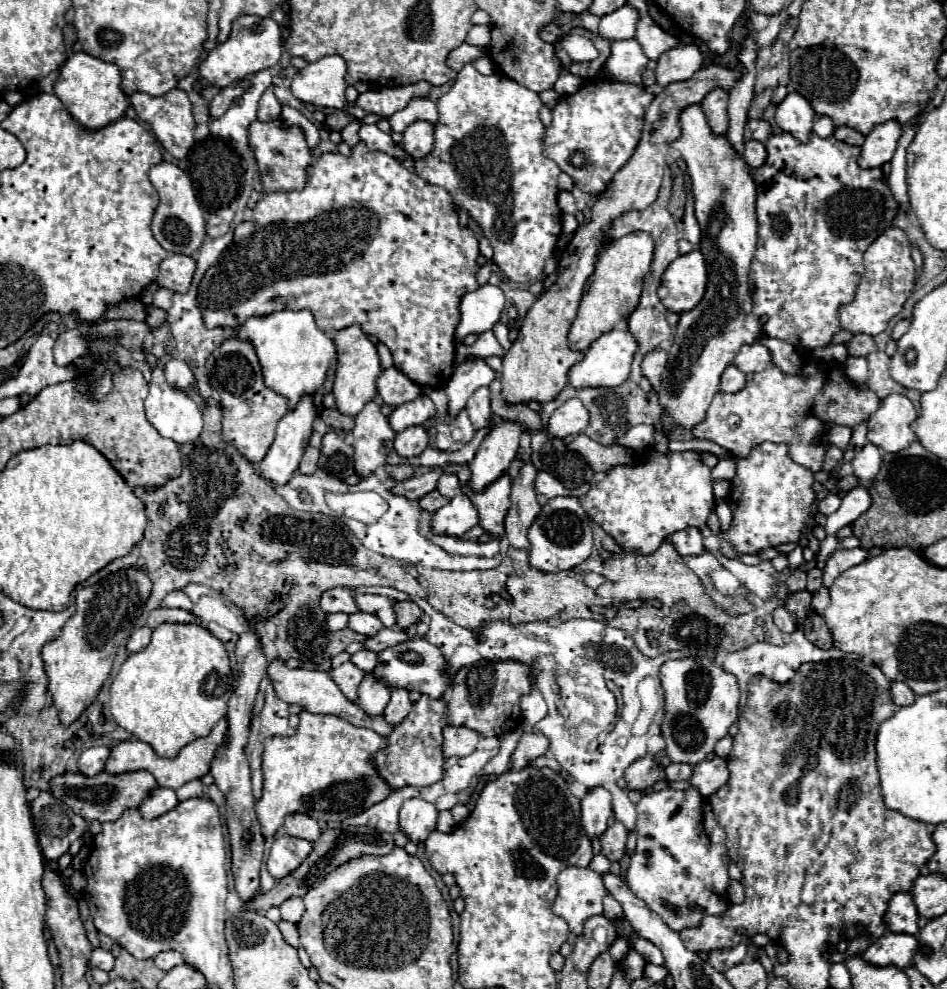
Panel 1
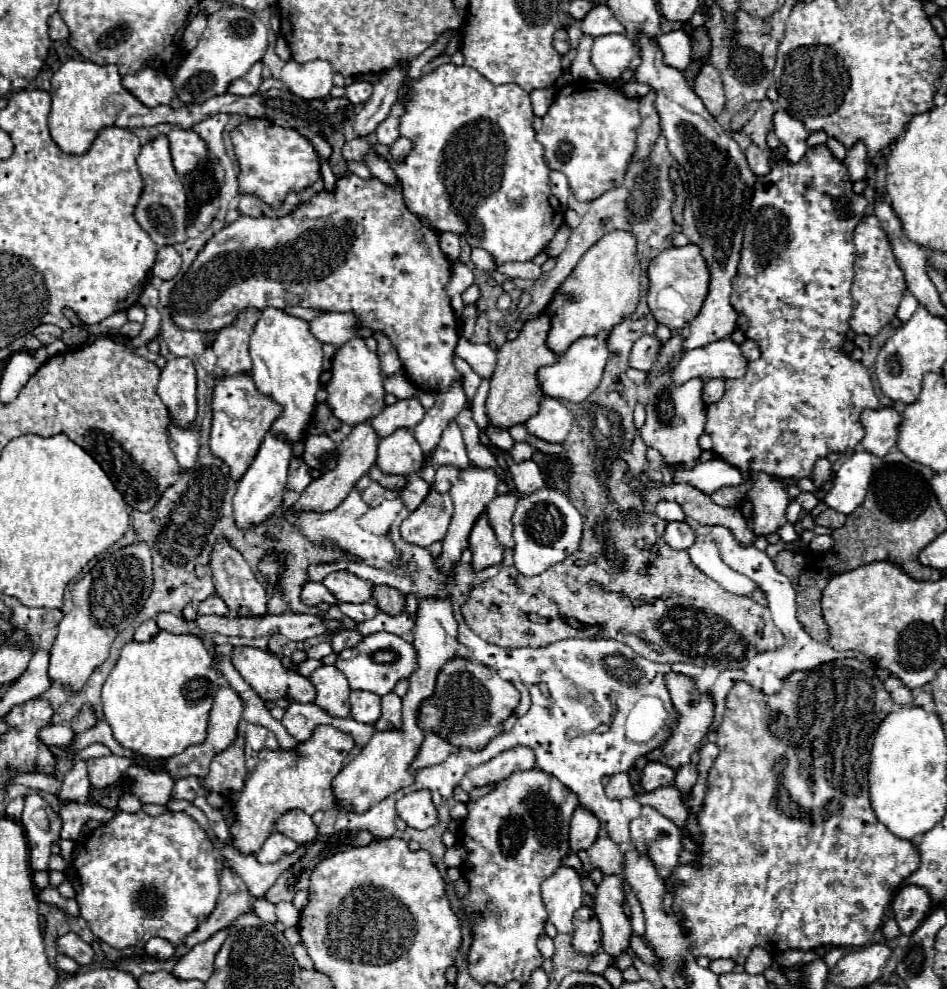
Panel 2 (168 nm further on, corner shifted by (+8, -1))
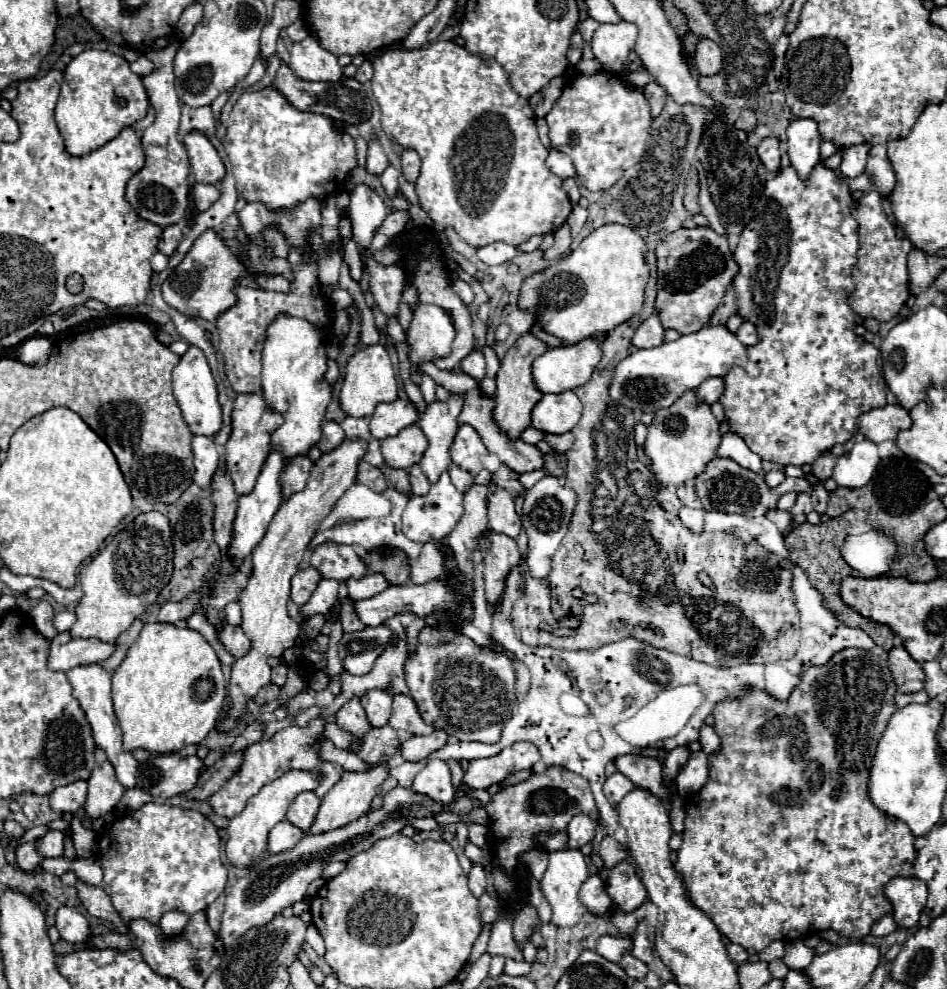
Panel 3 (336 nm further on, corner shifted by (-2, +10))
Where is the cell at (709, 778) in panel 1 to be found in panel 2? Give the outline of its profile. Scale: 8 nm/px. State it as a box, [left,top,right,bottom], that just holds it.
[673,763,697,799]

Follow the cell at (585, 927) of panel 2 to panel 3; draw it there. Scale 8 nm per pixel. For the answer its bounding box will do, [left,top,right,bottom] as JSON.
[579,876,613,918]

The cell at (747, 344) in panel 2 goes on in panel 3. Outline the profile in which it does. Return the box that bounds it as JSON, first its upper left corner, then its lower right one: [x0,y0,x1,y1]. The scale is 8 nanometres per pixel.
[737,322,757,346]

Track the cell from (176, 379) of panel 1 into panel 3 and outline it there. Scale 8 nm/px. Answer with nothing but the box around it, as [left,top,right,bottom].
[173,346,221,436]

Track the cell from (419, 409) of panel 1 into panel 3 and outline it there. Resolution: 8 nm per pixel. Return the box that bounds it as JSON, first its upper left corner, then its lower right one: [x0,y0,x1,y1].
[371,398,421,440]

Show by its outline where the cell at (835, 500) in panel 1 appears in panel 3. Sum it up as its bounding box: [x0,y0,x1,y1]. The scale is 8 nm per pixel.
[695,458,813,516]

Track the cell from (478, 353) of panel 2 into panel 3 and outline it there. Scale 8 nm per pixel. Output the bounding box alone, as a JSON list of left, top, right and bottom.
[483,344,499,378]

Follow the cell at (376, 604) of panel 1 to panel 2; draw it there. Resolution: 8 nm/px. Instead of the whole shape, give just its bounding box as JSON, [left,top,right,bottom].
[323,571,373,603]

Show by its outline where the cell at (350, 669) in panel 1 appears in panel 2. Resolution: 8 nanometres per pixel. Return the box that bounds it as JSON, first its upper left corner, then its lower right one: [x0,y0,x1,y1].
[309,665,351,717]

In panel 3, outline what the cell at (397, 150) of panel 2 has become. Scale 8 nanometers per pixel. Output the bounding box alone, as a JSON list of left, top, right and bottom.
[401,148,421,182]

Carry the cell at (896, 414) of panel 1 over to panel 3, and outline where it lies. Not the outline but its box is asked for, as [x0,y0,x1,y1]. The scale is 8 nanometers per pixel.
[857,404,911,444]

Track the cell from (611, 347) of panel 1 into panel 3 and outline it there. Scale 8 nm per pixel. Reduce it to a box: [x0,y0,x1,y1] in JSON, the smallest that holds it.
[533,338,603,394]

